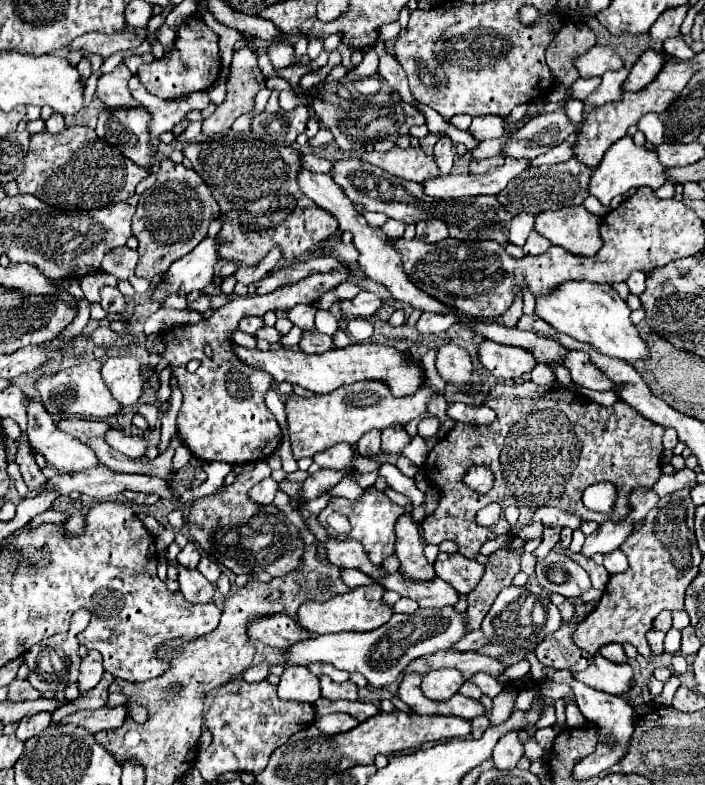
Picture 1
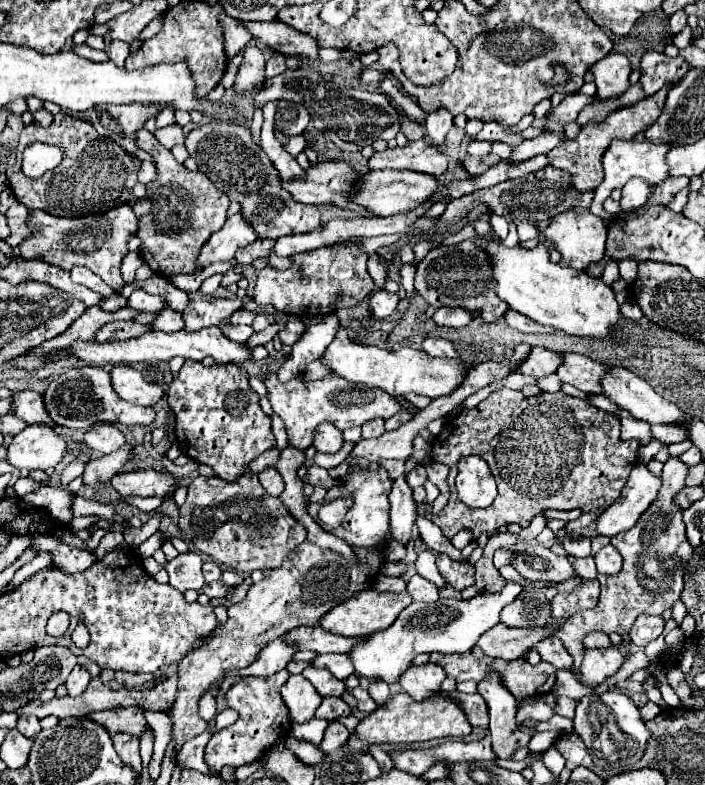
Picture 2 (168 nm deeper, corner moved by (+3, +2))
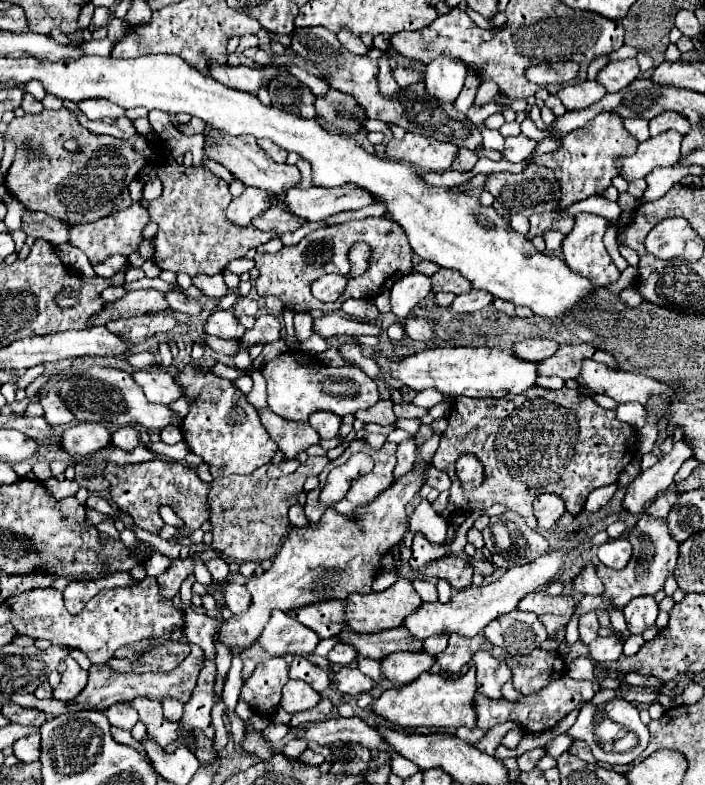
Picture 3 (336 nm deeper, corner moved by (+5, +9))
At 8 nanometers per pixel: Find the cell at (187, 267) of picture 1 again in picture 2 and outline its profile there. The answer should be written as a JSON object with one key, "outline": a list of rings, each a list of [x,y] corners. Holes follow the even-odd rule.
{"outline":[[[234,214],[232,218],[226,220],[226,224],[218,232],[214,232],[208,238],[206,246],[202,246],[202,254],[198,256],[198,268],[222,260],[232,260],[238,248],[248,246],[256,238],[258,238],[256,232],[244,222],[244,218],[240,214]]]}

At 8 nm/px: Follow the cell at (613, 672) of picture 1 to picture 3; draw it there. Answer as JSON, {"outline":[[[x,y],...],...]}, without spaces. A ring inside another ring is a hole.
{"outline":[[[616,635],[610,637],[596,637],[590,643],[590,655],[594,661],[616,661],[622,655],[624,641]]]}

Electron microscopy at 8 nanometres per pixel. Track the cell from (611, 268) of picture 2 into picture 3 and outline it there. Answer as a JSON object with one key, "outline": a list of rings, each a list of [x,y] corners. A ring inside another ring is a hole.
{"outline":[[[666,131],[638,145],[638,151],[630,157],[620,157],[622,177],[626,181],[642,179],[656,167],[672,167],[680,161],[682,135],[676,131]]]}

